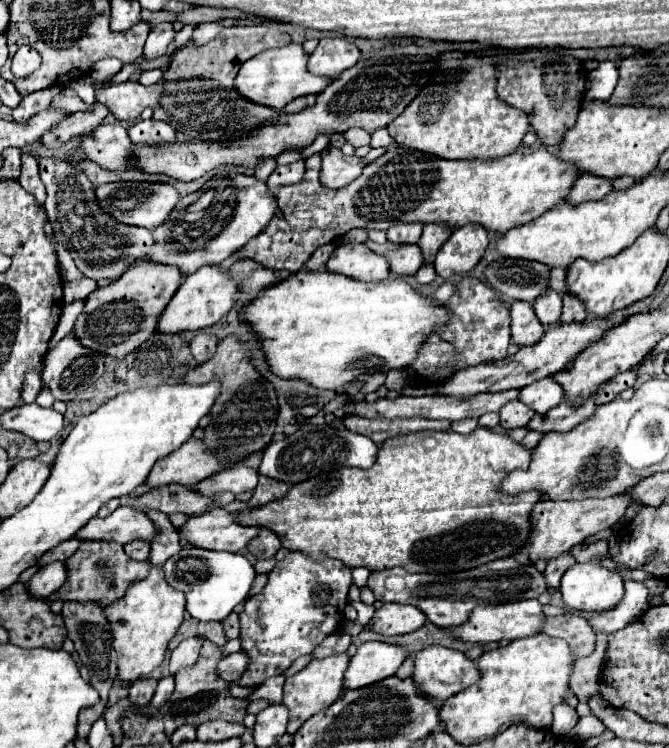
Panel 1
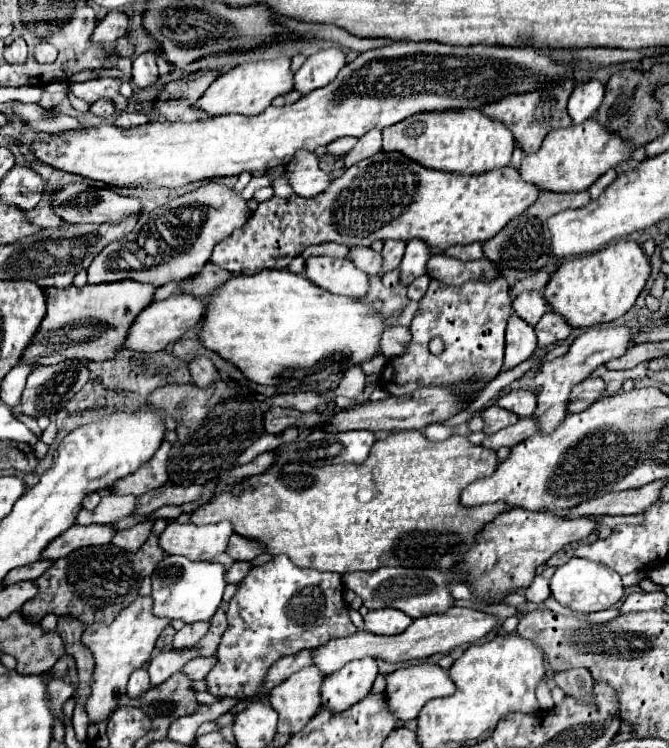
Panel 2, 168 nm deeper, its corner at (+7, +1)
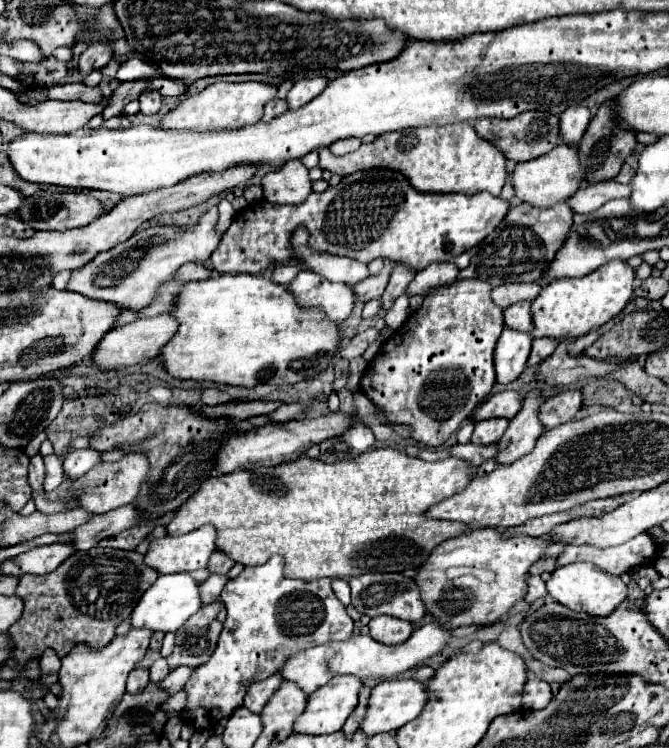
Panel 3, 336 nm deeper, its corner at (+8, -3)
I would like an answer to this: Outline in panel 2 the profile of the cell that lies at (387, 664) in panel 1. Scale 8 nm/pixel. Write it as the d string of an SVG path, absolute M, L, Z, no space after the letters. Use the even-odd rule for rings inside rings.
M367 657L347 663L343 669L323 679L321 707L329 707L329 711L345 711L353 707L353 703L369 695L375 677L377 677L375 659Z

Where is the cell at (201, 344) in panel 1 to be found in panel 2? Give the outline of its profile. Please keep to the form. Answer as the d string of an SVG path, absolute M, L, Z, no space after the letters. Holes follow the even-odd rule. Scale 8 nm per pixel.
M199 357L189 365L189 371L193 375L193 383L197 383L197 387L207 387L209 383L213 383L217 371L213 367L213 363L207 357Z

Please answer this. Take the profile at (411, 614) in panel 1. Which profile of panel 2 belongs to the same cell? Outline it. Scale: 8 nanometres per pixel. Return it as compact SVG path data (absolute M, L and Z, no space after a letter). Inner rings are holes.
M377 609L365 615L365 631L375 635L399 635L411 623L413 619L397 609Z

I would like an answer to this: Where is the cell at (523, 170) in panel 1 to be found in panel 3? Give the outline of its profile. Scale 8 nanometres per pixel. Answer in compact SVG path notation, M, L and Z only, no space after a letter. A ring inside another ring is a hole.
M366 169L356 171L352 175L346 175L338 185L328 187L322 193L312 193L304 203L300 205L278 205L260 201L256 205L250 205L242 213L238 213L224 233L224 239L220 241L220 247L212 253L210 261L218 273L262 273L270 275L278 263L290 263L296 259L296 251L292 245L292 233L298 227L308 229L308 249L330 253L330 255L344 255L358 259L362 263L368 263L376 257L388 257L392 261L408 263L408 267L420 271L428 263L434 261L454 261L456 255L476 247L484 237L488 237L500 221L510 211L512 203L494 197L488 191L480 191L474 195L464 193L422 193L414 189L408 179L394 169Z

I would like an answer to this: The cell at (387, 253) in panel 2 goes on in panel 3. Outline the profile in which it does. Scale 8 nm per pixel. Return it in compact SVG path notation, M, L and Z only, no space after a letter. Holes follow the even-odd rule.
M384 259L384 267L382 267L380 275L370 275L362 283L356 283L354 285L354 293L356 293L358 301L368 301L368 299L380 297L384 293L386 285L388 285L388 279L390 279L392 269L394 269L394 261Z

